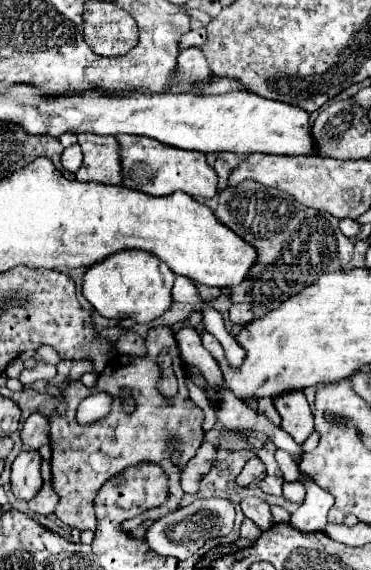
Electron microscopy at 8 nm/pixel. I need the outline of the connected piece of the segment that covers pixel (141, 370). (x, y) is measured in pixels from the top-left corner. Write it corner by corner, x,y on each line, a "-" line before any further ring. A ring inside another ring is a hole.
152,328
146,338
146,348
148,356
144,358
134,358
134,356
116,356
102,376
98,376
98,382
92,388
86,388
80,380
68,382
68,386
62,390
62,400
64,400
64,410
58,410
58,402
54,398
42,402
38,406
38,412
48,418
50,422
50,446
52,446
52,488
60,496
60,502
54,510
56,518
70,526
82,530
96,530
96,516
94,516
94,498
108,482
110,478
122,474
128,466
136,466
142,462
152,462
160,464
164,474
168,476
168,500
164,506
168,512
176,510
184,492
180,488
180,468
196,456
204,432
202,432
202,422
204,422
204,412
194,406
194,402
188,398
188,388
186,388
186,372
182,370
182,360
180,352
174,340
174,334
170,328
-
168,348
172,356
172,368
178,378
178,394
174,400
166,400
160,396
156,390
156,384
160,382
160,370
156,366
156,356
-
126,386
132,390
132,396
136,400
136,410
132,414
126,414
122,410
122,398
120,398
120,388
-
96,392
108,392
114,402
110,408
110,414
94,424
80,426
76,422
76,408
78,404
-
170,442
178,444
180,452
180,466
176,468
170,460

